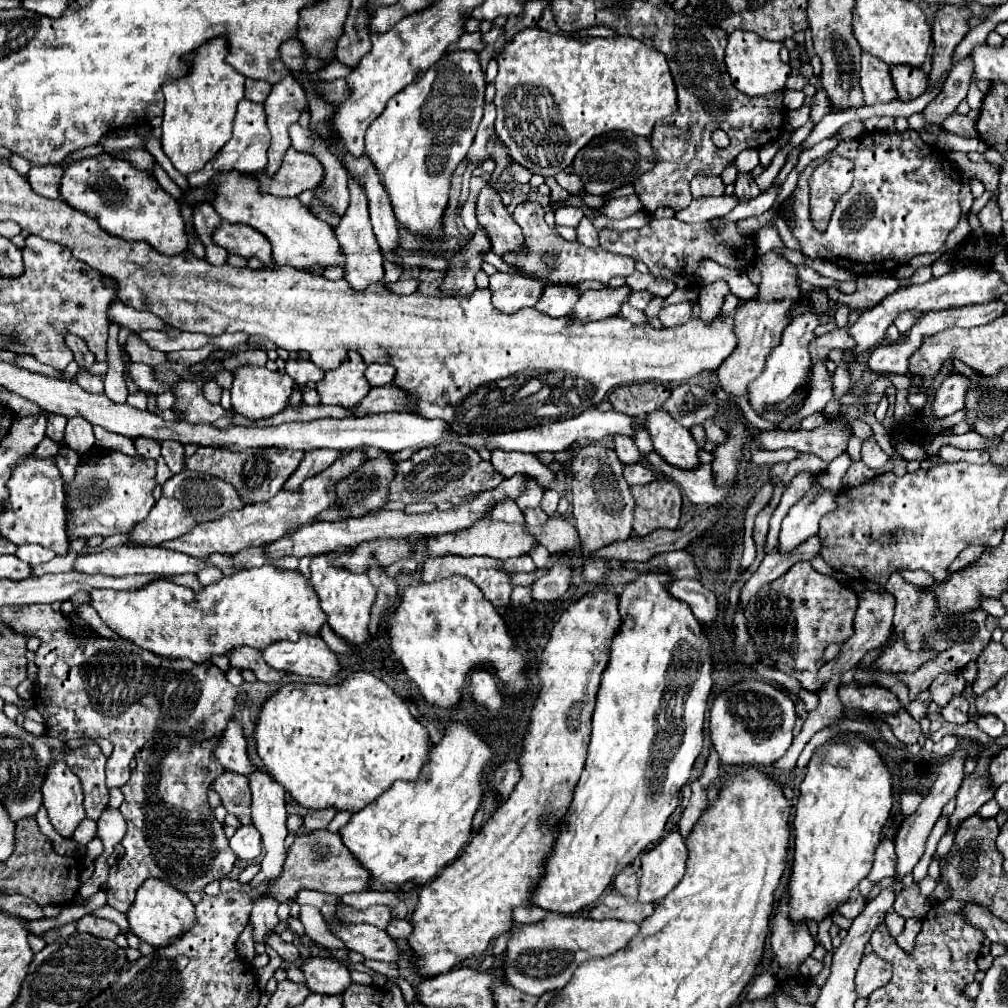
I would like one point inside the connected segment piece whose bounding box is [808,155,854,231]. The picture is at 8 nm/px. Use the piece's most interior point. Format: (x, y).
(834, 177)

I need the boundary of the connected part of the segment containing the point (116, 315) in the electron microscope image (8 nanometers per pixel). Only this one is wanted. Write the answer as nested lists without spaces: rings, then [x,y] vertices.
[[[116,301],[108,307],[108,321],[118,323],[118,327],[126,327],[134,333],[144,331],[144,329],[156,329],[156,331],[168,329],[168,323],[164,323],[160,317],[154,317],[152,313],[136,311],[136,309],[132,309],[120,301]]]

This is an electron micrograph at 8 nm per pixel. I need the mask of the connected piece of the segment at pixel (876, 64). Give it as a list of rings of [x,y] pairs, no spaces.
[[[862,53],[860,87],[864,93],[864,105],[890,103],[898,97],[890,77],[890,67],[868,53]]]

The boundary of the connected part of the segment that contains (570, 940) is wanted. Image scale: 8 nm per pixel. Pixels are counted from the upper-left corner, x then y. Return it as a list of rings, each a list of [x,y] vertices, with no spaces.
[[[550,913],[540,923],[514,925],[506,945],[506,959],[502,965],[504,979],[530,995],[544,995],[560,991],[574,975],[576,967],[592,957],[606,957],[620,951],[638,933],[638,923],[626,923],[618,919],[584,919],[578,915]]]

